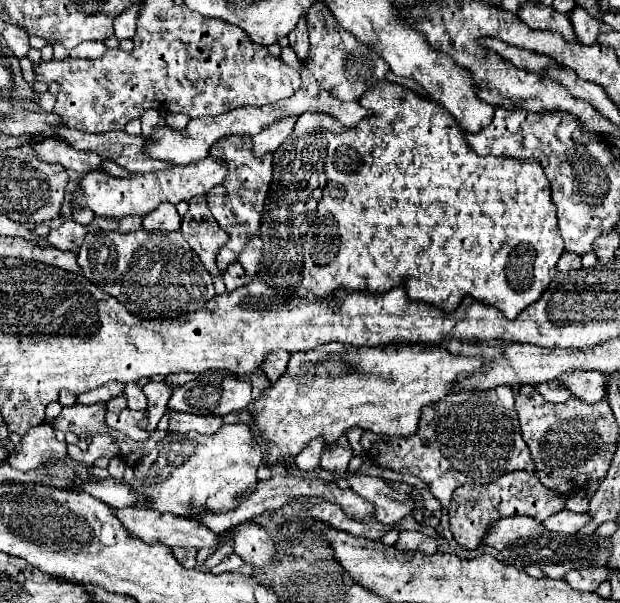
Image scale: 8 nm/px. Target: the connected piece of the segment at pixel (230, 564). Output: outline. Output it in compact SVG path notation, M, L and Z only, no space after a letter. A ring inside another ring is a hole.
M229 554L227 558L223 558L223 562L219 562L215 568L211 568L213 574L223 574L223 572L231 572L231 570L239 570L239 566L243 564L243 560L239 560L239 556Z

